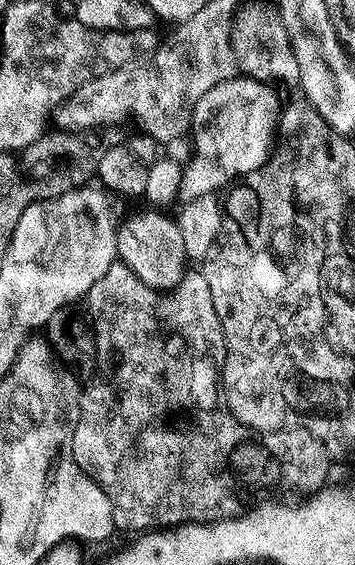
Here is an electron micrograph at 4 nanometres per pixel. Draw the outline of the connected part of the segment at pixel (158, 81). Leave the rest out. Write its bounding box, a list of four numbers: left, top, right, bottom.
[53,37,209,144]

